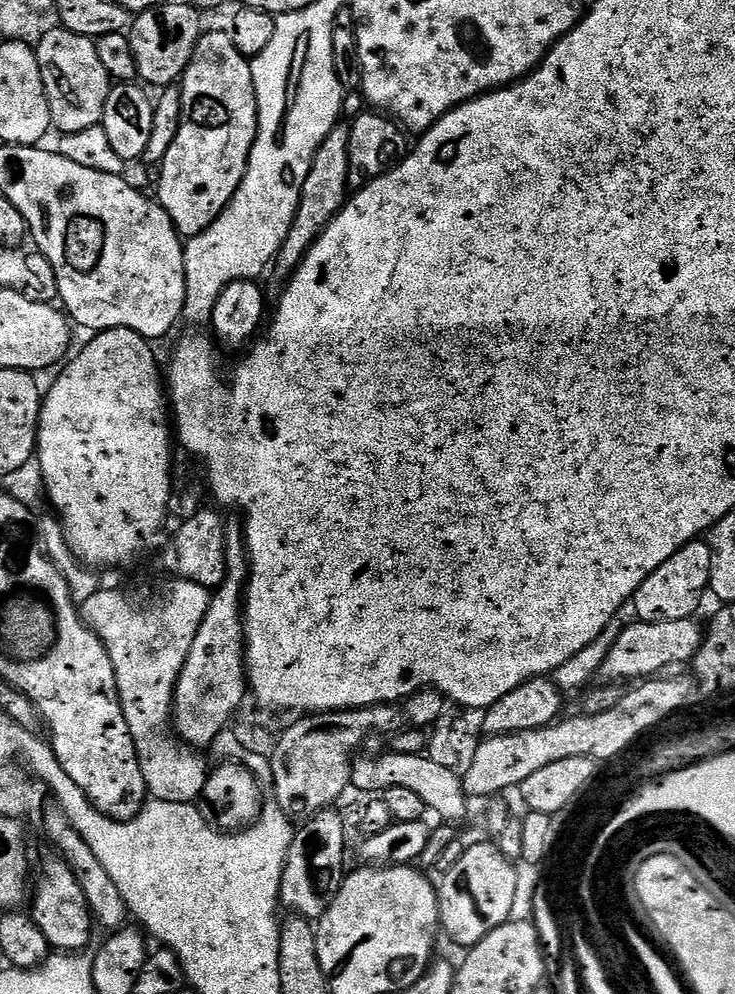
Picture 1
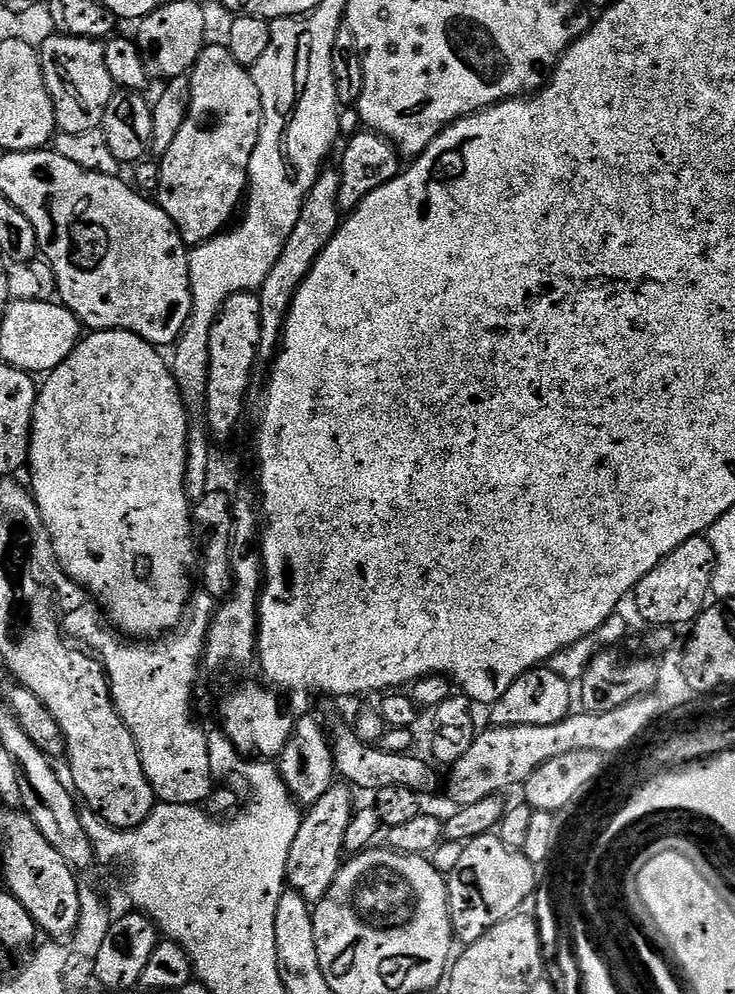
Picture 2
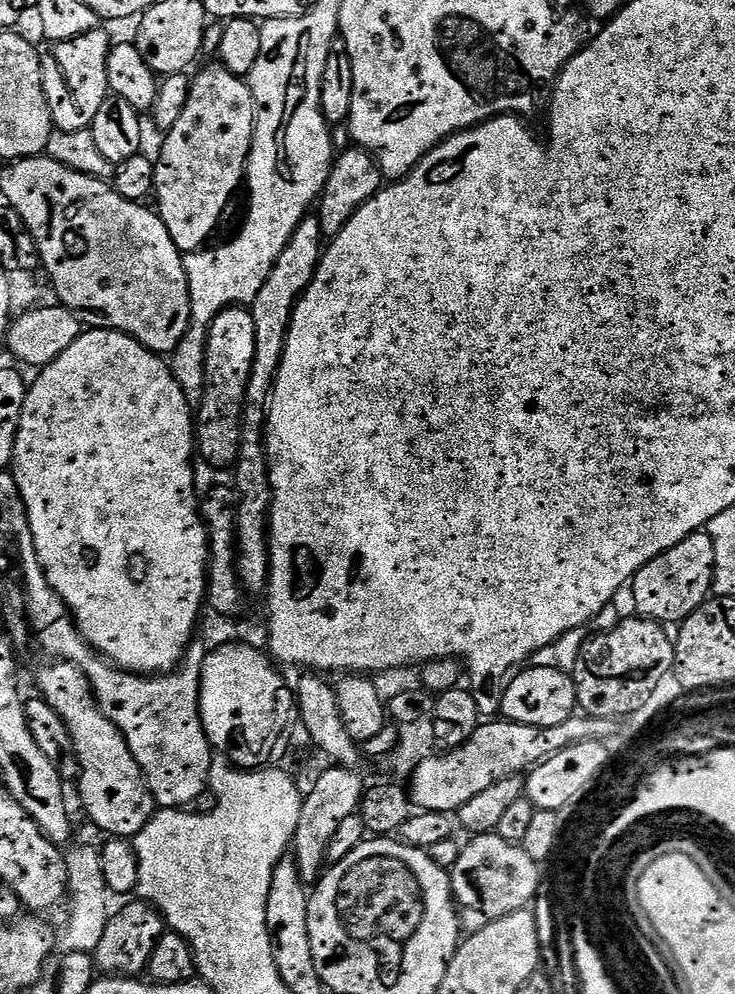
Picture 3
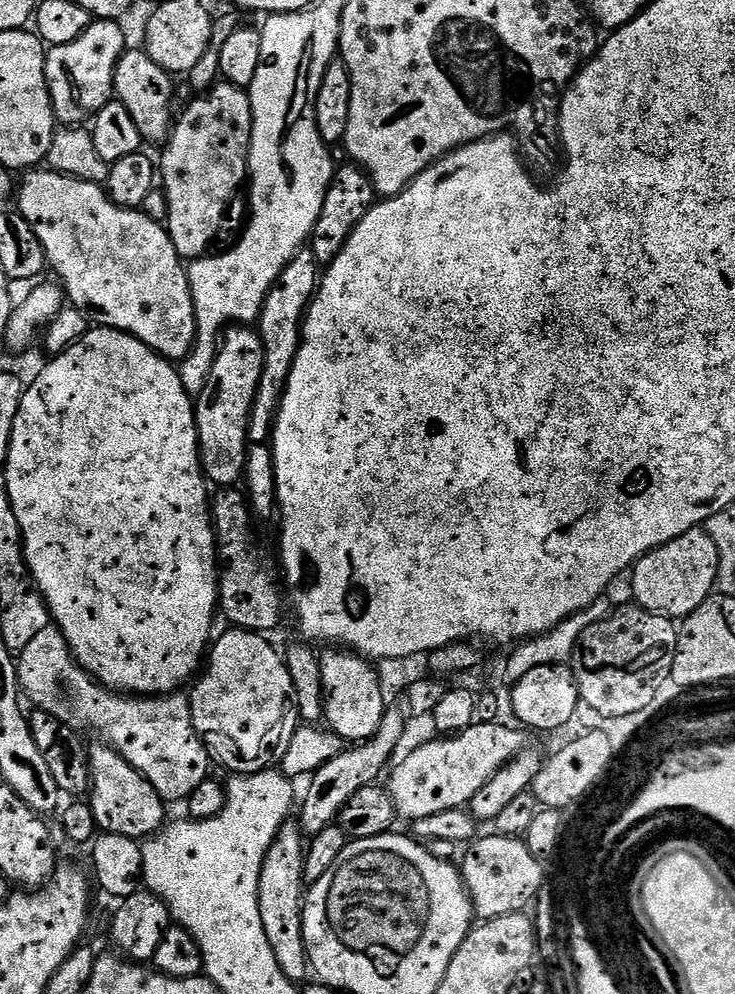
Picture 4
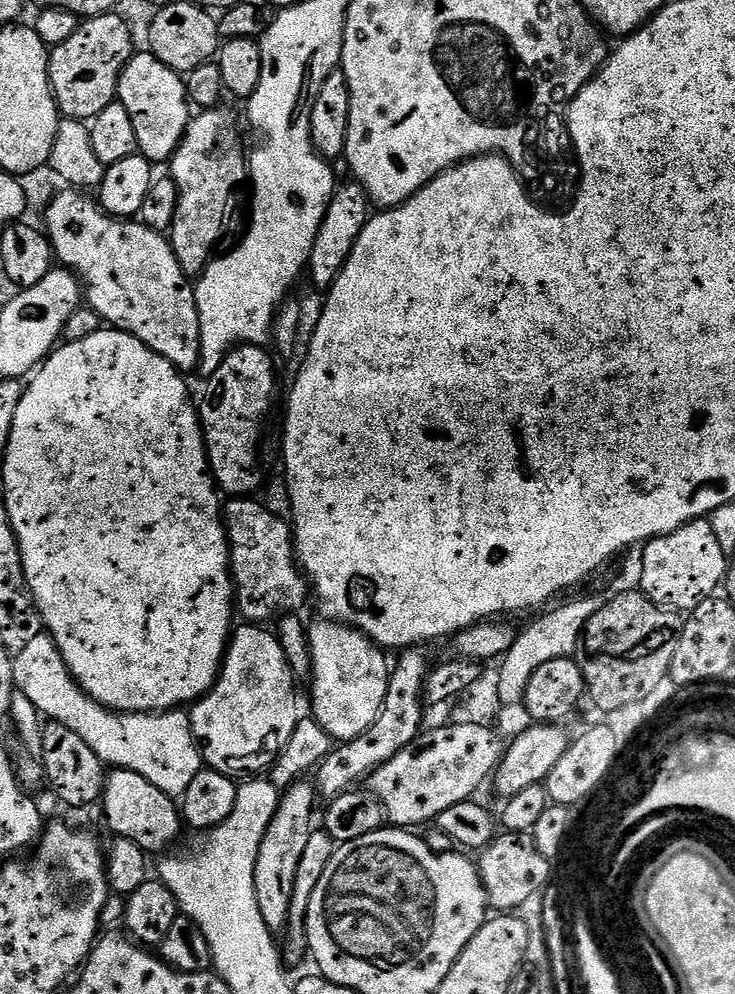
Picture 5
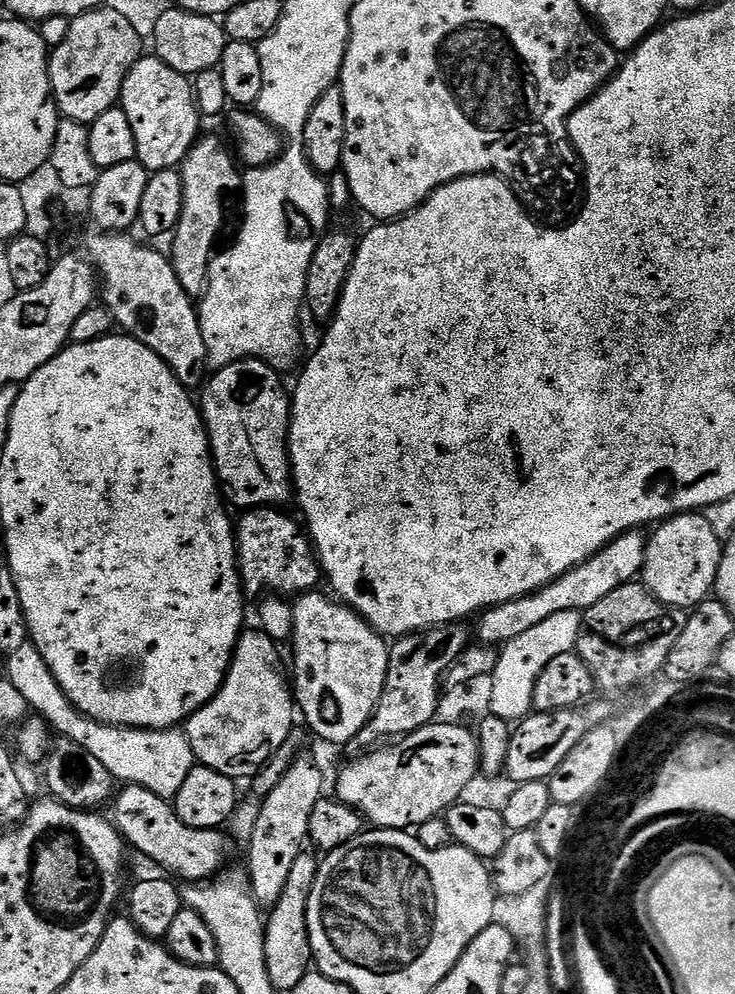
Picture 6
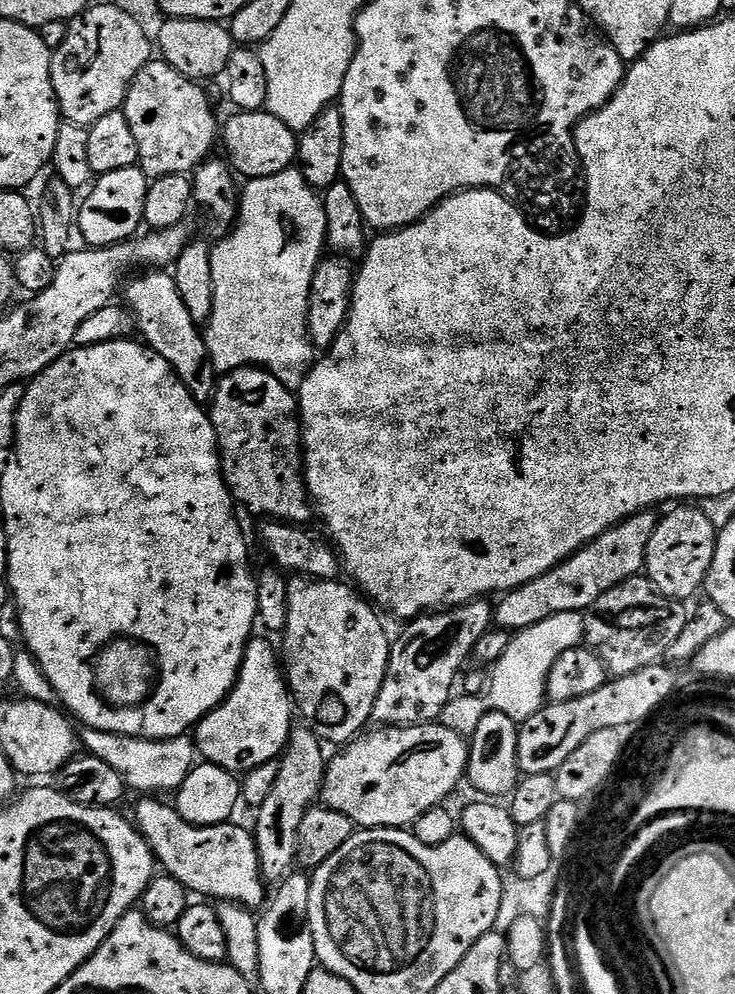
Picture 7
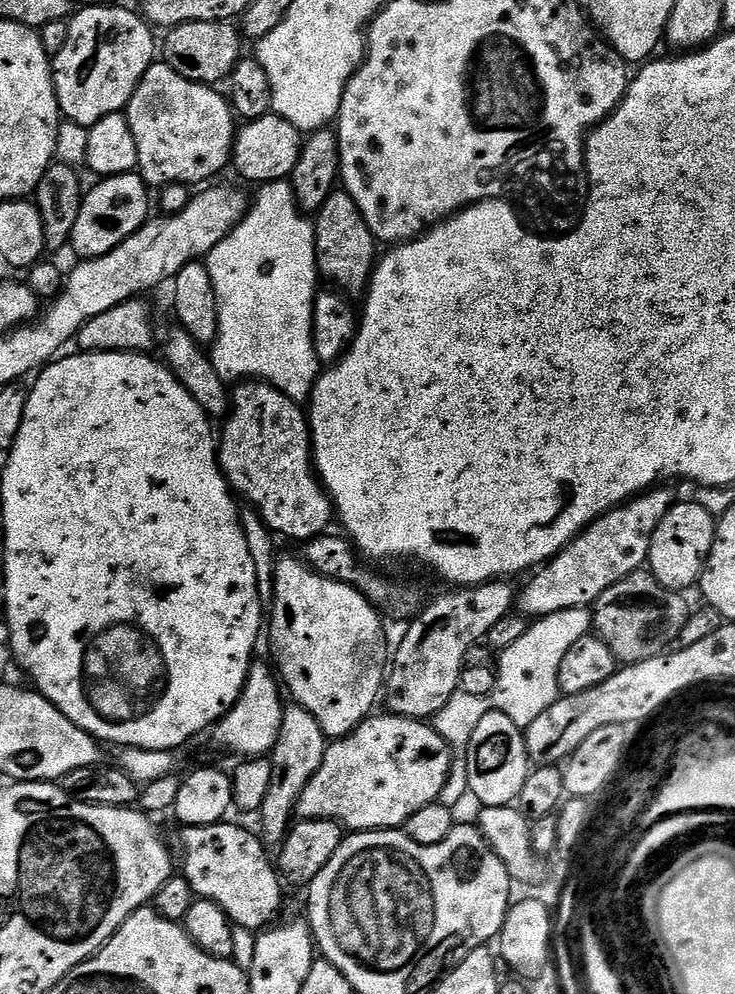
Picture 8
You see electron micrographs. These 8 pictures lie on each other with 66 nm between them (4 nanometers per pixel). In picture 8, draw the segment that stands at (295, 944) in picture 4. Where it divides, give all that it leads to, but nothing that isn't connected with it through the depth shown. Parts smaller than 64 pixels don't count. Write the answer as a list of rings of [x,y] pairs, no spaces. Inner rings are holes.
[[[292,702],[283,709],[281,728],[270,751],[272,761],[270,790],[266,790],[266,802],[262,802],[258,813],[258,819],[260,819],[258,832],[265,845],[279,845],[288,835],[288,829],[294,820],[298,798],[306,782],[310,782],[310,778],[322,766],[329,743],[330,740],[315,721],[314,715],[308,713],[302,705]]]

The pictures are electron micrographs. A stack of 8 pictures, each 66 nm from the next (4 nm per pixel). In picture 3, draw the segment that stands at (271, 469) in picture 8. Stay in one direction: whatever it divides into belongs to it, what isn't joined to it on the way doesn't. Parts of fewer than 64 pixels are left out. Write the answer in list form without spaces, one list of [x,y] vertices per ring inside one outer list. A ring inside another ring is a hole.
[[[247,307],[227,308],[216,315],[208,331],[204,397],[194,416],[199,459],[204,459],[216,468],[231,469],[240,456],[244,399],[254,366],[255,350],[254,318]]]

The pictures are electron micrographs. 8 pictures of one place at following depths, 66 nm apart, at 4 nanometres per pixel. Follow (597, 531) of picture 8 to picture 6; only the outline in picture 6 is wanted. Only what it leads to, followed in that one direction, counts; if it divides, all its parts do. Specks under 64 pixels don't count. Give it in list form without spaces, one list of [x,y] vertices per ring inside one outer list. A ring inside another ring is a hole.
[[[643,531],[623,532],[586,562],[582,562],[577,568],[571,568],[557,580],[551,580],[547,586],[533,592],[531,596],[514,598],[510,602],[502,602],[495,604],[493,608],[483,609],[475,621],[477,622],[476,632],[474,628],[475,639],[489,646],[503,646],[514,642],[514,638],[521,634],[526,634],[530,626],[538,626],[538,622],[546,622],[546,618],[551,618],[554,614],[583,613],[585,608],[594,606],[594,602],[602,602],[606,594],[618,590],[618,586],[633,583],[643,573],[647,545],[648,536]]]

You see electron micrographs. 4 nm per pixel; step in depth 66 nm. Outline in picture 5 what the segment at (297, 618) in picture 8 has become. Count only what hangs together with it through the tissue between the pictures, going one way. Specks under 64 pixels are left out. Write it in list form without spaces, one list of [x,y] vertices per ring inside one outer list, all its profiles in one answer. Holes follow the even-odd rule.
[[[327,618],[309,625],[311,652],[312,716],[336,742],[360,737],[377,720],[384,707],[391,676],[385,651],[364,633]]]

